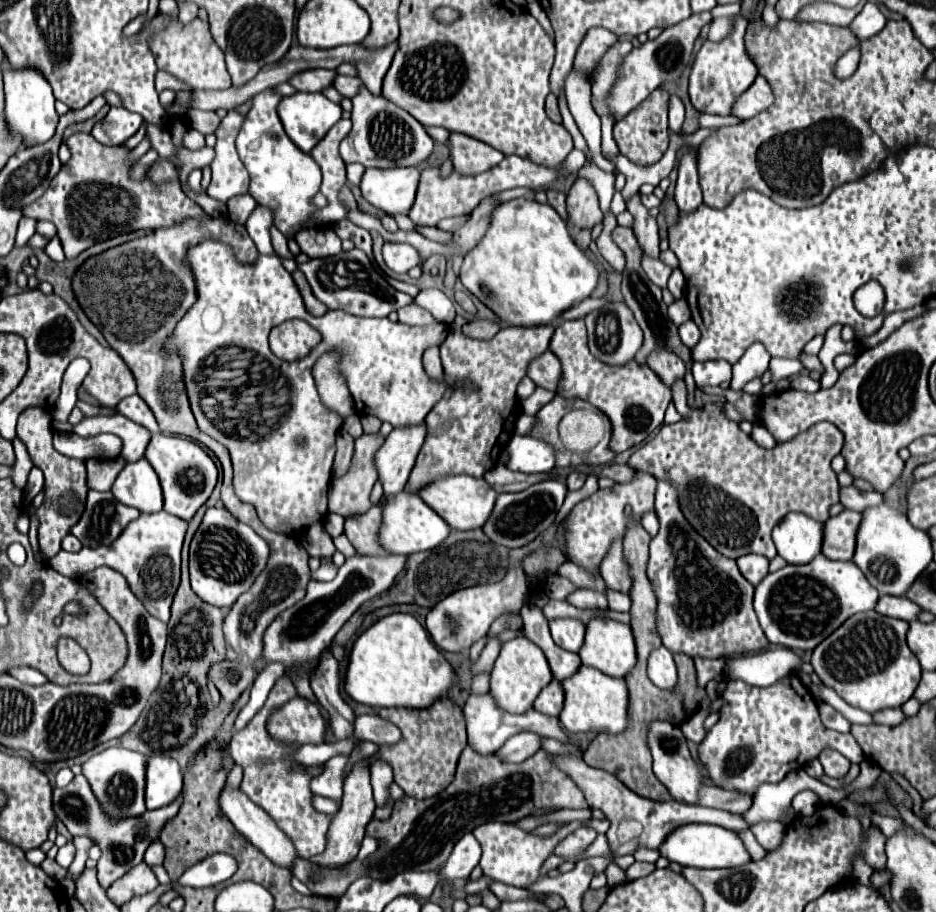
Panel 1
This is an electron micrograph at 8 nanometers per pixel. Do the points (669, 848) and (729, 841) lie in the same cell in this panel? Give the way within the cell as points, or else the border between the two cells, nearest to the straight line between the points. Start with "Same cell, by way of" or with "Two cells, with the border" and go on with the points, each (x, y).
Same cell, by way of (699, 846)

